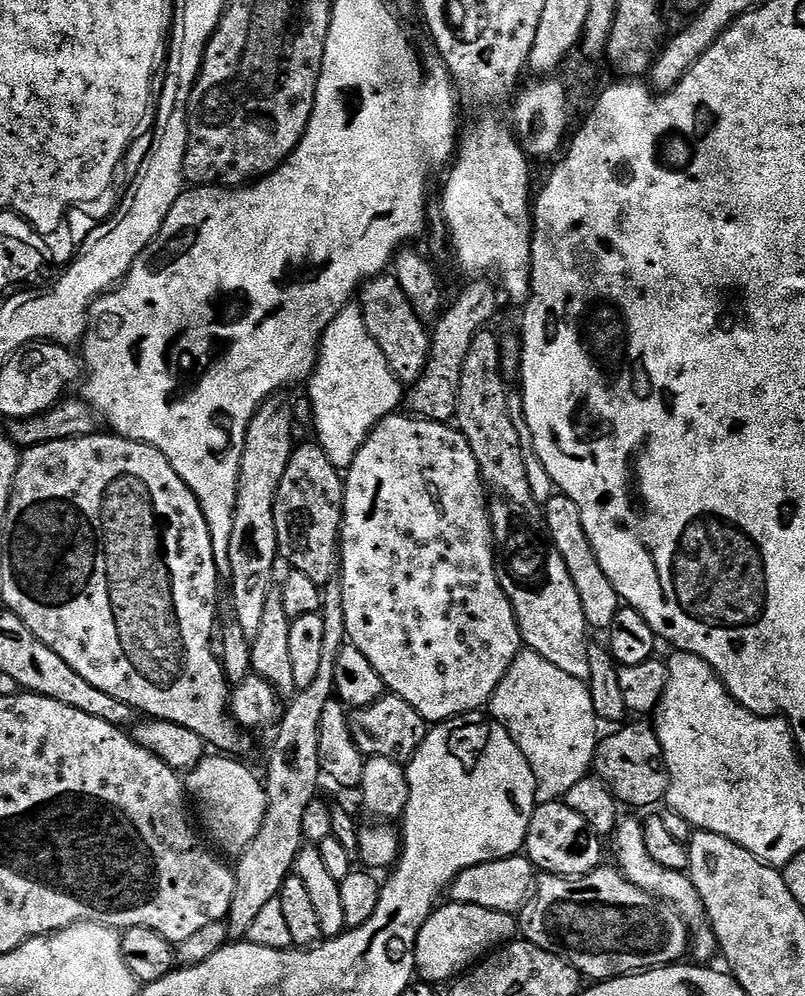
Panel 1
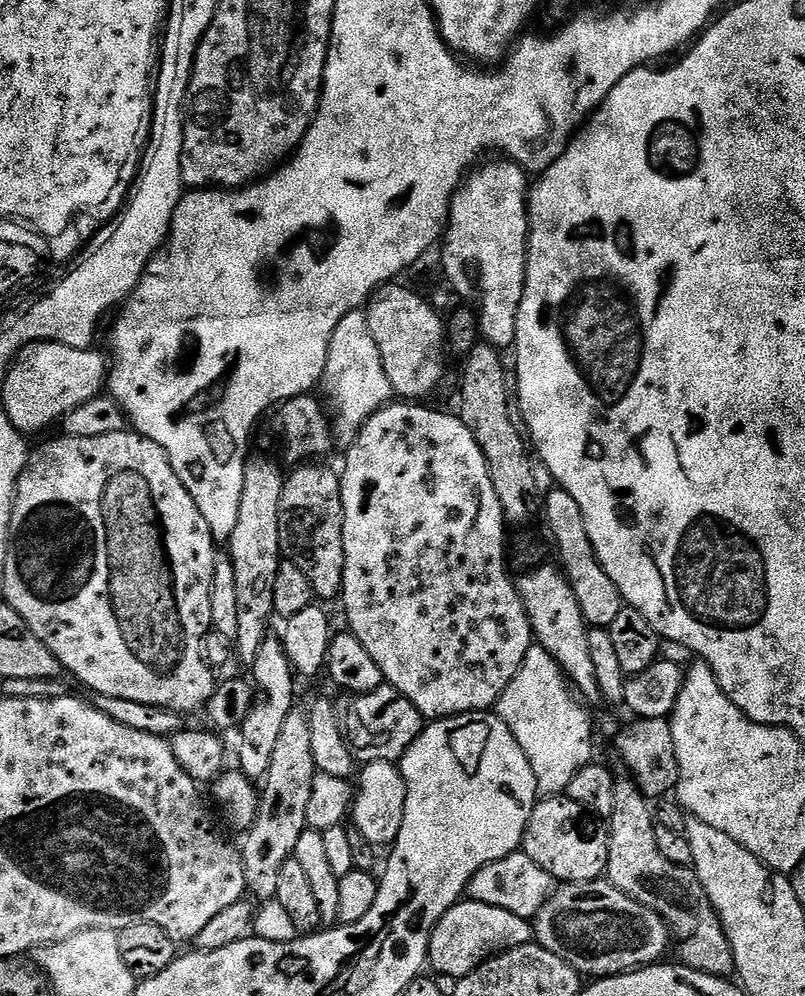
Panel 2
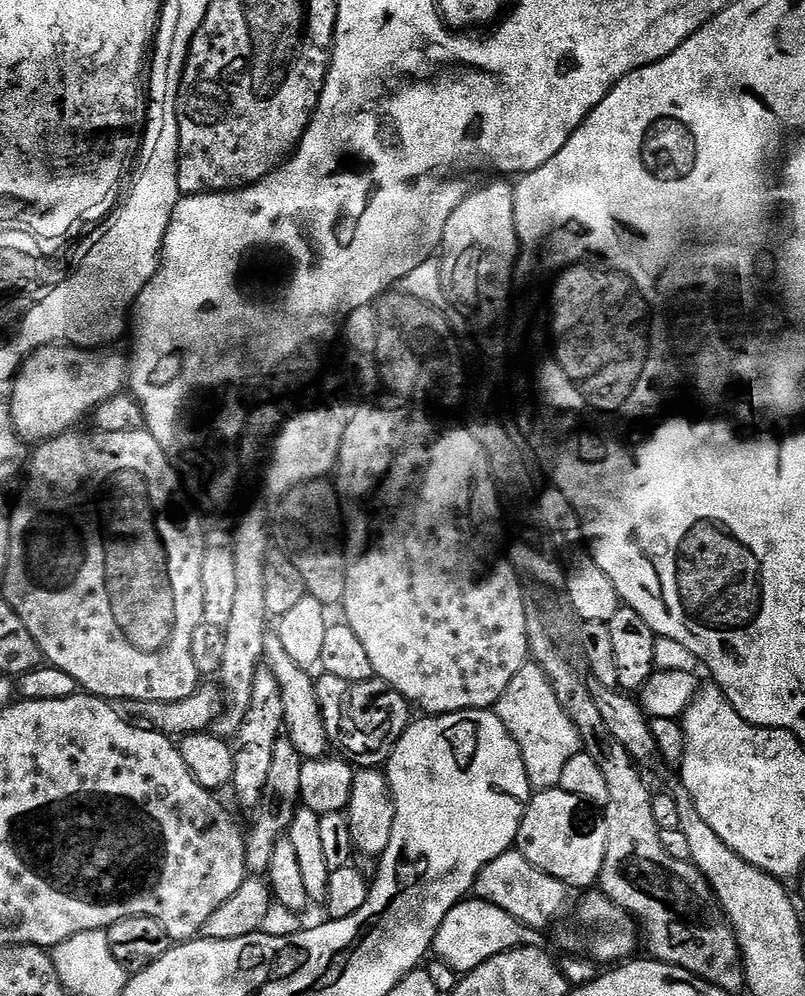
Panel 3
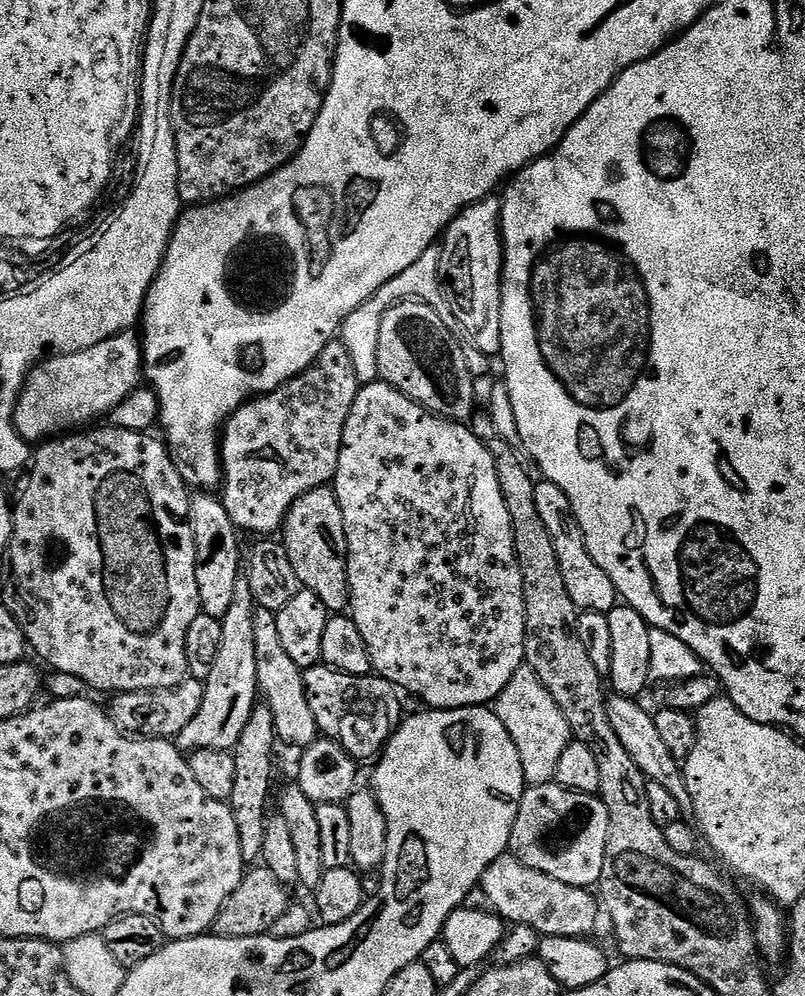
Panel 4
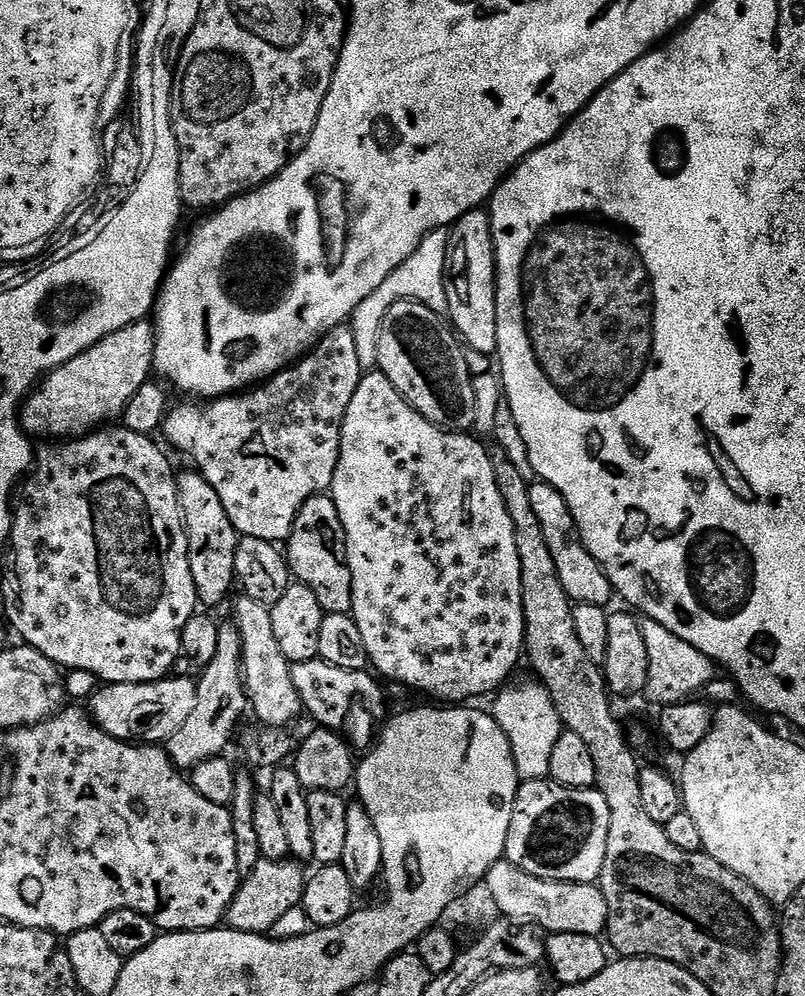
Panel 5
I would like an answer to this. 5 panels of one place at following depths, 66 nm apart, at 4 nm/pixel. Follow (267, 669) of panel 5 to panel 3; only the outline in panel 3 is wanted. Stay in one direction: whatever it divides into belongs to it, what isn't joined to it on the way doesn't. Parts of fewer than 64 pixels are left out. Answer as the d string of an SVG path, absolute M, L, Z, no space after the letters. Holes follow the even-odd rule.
M269 634L266 638L263 663L273 672L278 686L281 687L282 707L285 711L283 727L286 729L288 741L304 760L319 760L329 755L330 741L326 734L326 726L322 722L313 673L290 659L290 654L286 654L280 637L275 634Z

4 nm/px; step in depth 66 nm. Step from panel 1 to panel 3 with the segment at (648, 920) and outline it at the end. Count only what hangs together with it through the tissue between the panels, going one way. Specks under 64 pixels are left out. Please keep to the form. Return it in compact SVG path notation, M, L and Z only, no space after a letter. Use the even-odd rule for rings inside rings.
M588 890L583 893L580 905L568 924L568 929L560 936L560 944L576 956L589 956L604 966L616 966L627 961L636 948L638 925L632 915L622 910L609 896L599 890Z

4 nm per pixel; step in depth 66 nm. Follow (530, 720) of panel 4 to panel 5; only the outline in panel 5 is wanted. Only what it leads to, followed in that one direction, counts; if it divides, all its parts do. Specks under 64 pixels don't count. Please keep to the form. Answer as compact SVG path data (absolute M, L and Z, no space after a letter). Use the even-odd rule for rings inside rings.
M520 684L517 688L504 686L495 693L490 715L502 726L502 734L510 742L514 766L521 781L543 780L550 770L550 757L562 731L560 715L543 684Z

